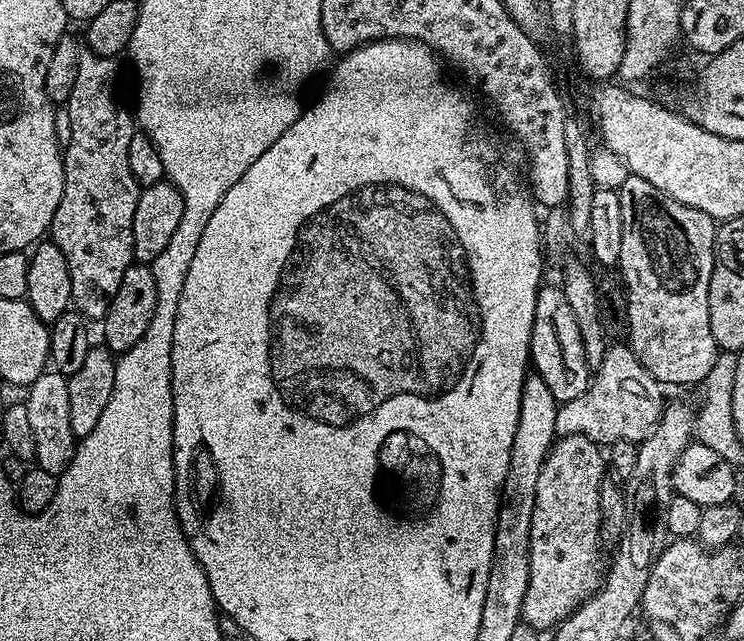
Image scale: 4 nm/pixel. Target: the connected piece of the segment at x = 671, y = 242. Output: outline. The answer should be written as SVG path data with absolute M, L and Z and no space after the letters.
M630 174L622 182L622 186L618 191L622 202L622 250L618 271L624 278L624 287L628 290L626 329L628 328L629 338L627 337L627 339L630 341L631 350L642 362L642 366L646 366L646 370L650 370L650 374L656 379L657 384L661 386L667 386L667 384L703 385L706 374L710 374L718 355L716 339L710 330L710 302L708 301L710 298L710 278L712 277L714 254L716 253L717 221L713 220L710 214L706 214L702 210L694 210L694 206L686 206L682 202L670 198L670 194L662 194L662 190L658 190L658 186L650 186L650 182L646 182L646 178L638 178Z

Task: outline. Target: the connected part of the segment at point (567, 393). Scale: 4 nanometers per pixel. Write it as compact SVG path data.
M541 287L536 296L530 364L535 375L540 376L546 386L550 386L550 394L554 394L558 402L578 398L588 389L590 369L583 350L582 335L579 334L578 323L574 320L570 304L564 297L563 287Z

